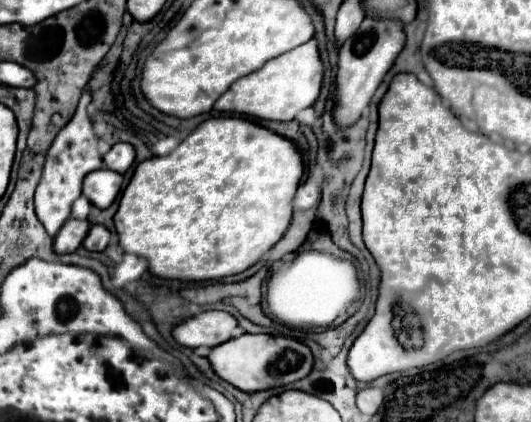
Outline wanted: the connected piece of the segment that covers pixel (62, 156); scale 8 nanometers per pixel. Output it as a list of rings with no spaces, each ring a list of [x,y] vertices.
[[[87,85],[83,89],[83,95],[73,119],[61,129],[61,133],[57,133],[57,139],[49,149],[49,155],[43,167],[43,177],[35,191],[35,215],[51,237],[55,237],[57,231],[63,227],[63,223],[71,217],[71,205],[81,195],[81,185],[85,175],[101,169],[103,165],[103,159],[99,153],[99,137],[95,135],[93,121],[87,115],[89,101],[91,101],[91,89]]]

